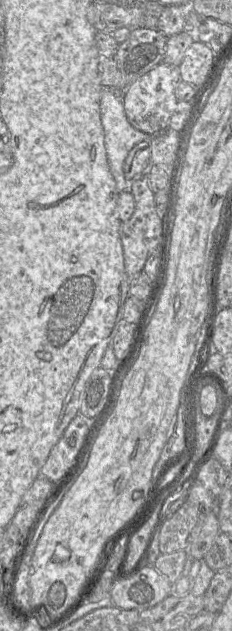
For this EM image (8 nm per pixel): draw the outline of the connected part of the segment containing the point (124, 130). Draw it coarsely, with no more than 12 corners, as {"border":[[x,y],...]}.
{"border":[[103,89],[100,118],[110,172],[129,191],[124,161],[153,137],[127,120],[122,94]]}

